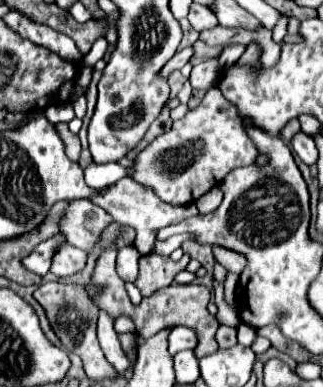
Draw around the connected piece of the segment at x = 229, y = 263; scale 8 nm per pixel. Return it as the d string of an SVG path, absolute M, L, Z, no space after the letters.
M213 247L213 255L215 255L215 259L227 269L227 271L233 271L233 273L241 273L243 271L243 267L245 267L245 257L241 255L241 253L237 253L237 251L231 251L231 249L225 249L225 247Z

